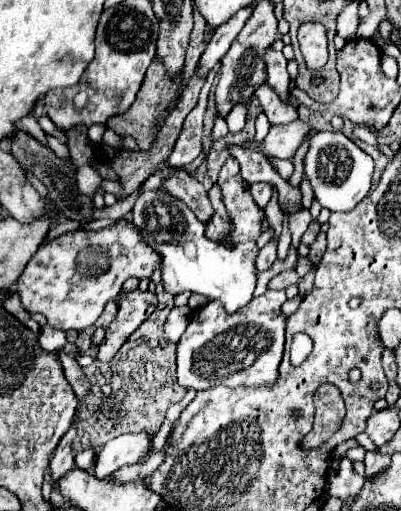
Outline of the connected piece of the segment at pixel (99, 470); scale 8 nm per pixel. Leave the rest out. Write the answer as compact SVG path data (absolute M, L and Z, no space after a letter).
M146 433L138 435L120 435L108 441L98 453L94 461L94 473L98 479L110 477L114 471L138 463L138 459L150 449L150 439Z

